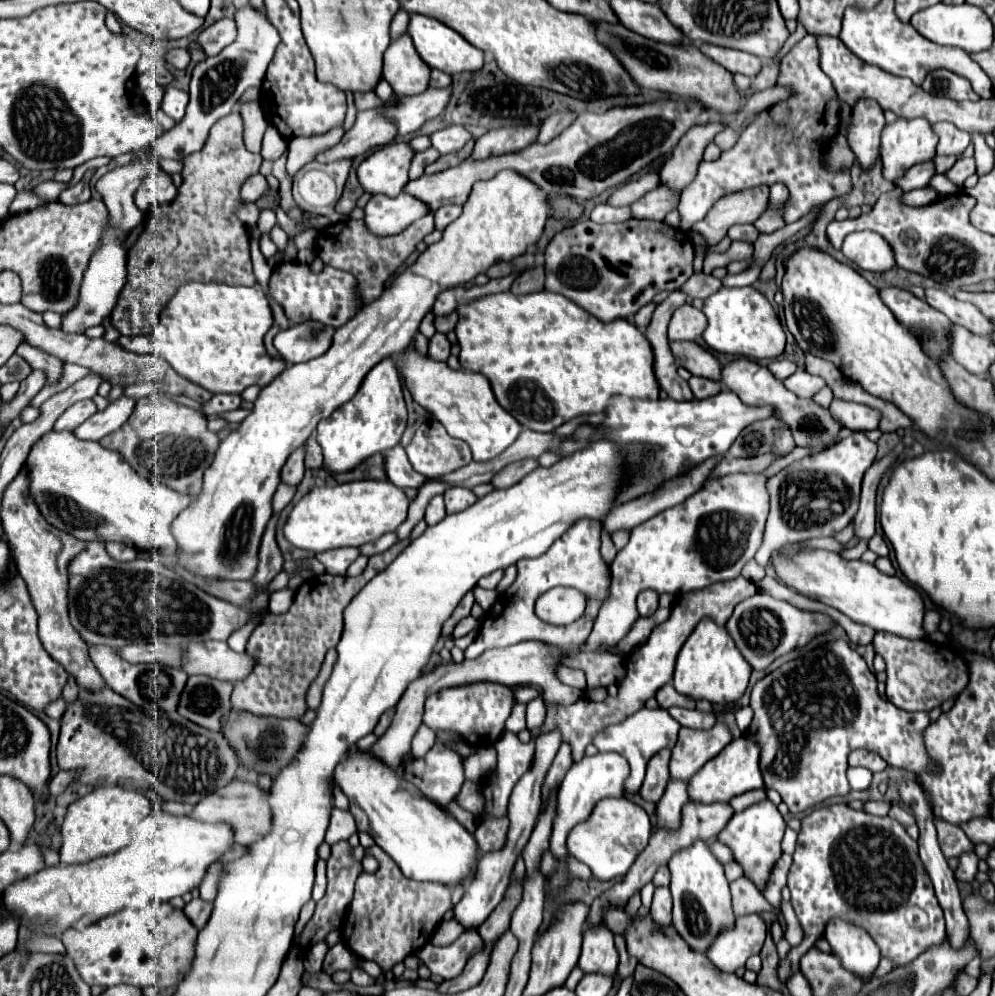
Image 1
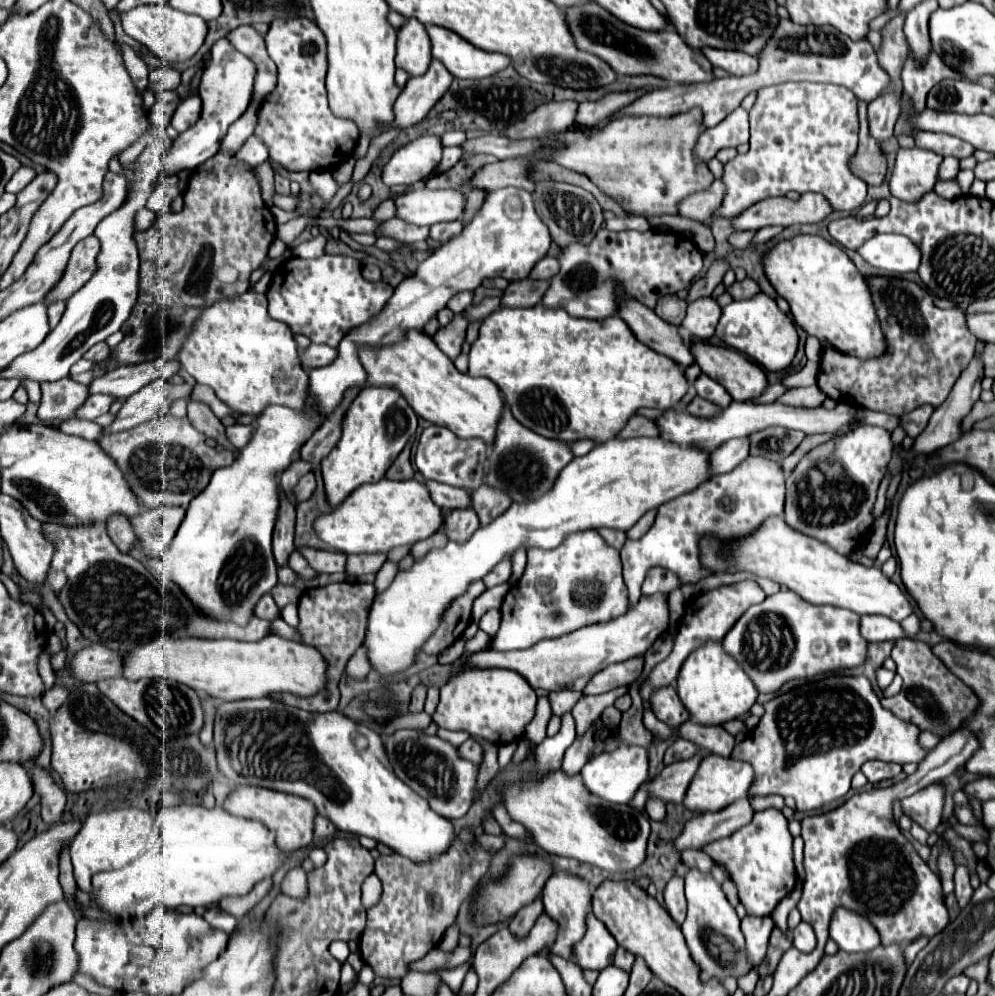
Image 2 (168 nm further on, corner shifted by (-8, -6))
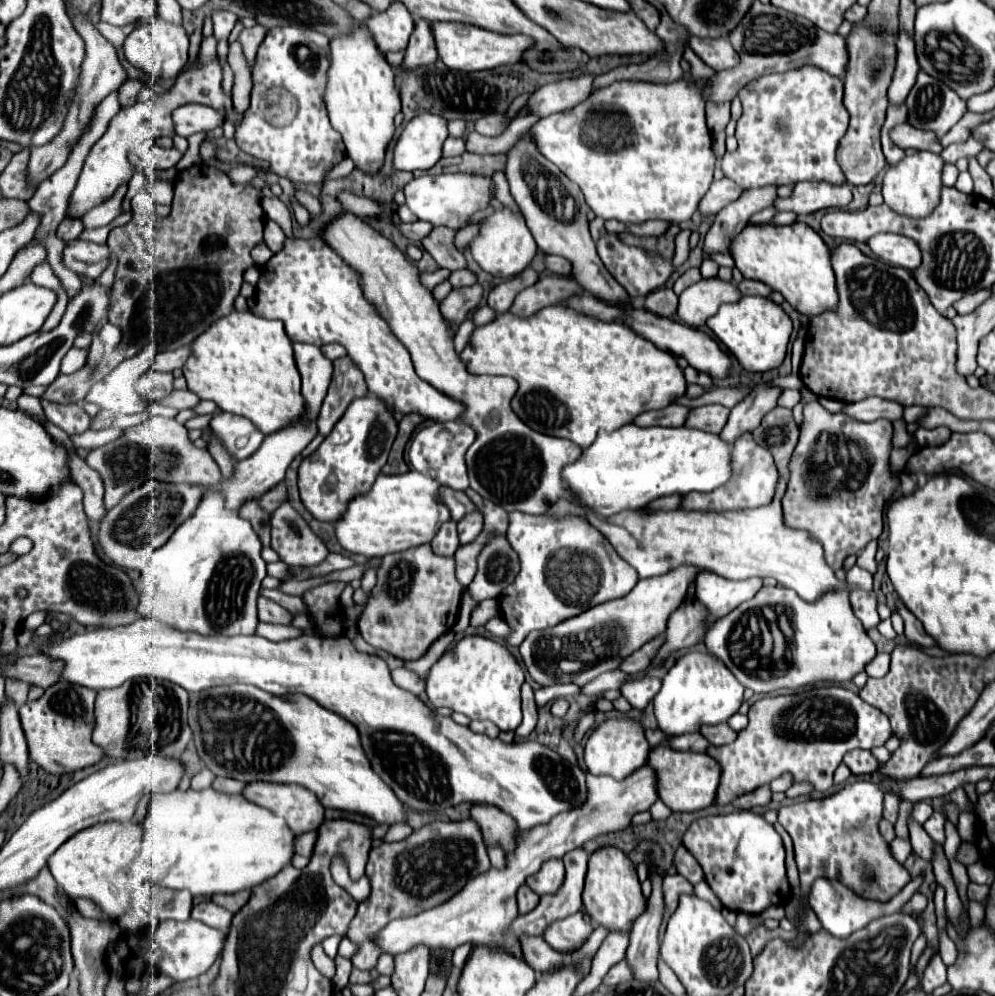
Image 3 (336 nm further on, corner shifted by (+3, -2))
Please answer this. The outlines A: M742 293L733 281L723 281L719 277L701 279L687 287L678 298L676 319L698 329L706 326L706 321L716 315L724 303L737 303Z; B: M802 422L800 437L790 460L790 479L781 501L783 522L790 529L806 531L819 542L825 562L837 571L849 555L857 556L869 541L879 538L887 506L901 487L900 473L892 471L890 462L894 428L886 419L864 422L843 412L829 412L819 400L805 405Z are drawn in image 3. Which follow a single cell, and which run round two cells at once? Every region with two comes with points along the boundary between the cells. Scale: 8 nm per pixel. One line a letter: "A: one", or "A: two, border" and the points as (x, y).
A: one
B: one

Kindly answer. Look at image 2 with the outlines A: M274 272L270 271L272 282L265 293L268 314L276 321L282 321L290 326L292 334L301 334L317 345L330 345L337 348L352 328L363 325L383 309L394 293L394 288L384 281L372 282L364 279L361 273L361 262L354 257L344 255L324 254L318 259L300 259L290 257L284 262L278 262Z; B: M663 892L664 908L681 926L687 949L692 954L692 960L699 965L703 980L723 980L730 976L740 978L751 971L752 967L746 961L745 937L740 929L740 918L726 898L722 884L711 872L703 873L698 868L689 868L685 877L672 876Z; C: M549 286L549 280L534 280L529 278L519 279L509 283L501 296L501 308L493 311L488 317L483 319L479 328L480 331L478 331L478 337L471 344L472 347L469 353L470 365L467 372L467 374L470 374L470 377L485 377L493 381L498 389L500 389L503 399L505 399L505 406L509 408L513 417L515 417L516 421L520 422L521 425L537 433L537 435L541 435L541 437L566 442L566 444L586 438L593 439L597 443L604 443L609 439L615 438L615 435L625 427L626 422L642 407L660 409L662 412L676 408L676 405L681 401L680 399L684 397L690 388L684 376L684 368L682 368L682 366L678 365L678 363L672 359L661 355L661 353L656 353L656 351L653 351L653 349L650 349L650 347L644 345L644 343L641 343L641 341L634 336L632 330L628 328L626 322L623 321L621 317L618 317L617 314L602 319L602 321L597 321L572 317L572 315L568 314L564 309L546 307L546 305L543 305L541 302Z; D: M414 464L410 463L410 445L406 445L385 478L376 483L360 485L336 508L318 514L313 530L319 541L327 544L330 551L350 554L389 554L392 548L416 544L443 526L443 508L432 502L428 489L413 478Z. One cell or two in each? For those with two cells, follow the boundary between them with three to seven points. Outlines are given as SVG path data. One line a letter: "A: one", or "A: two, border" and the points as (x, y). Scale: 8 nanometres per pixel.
A: one
B: two, border (683, 877), (686, 915), (681, 925)
C: two, border (540, 303), (538, 302), (528, 307), (501, 306)
D: two, border (385, 478), (397, 480), (413, 478)

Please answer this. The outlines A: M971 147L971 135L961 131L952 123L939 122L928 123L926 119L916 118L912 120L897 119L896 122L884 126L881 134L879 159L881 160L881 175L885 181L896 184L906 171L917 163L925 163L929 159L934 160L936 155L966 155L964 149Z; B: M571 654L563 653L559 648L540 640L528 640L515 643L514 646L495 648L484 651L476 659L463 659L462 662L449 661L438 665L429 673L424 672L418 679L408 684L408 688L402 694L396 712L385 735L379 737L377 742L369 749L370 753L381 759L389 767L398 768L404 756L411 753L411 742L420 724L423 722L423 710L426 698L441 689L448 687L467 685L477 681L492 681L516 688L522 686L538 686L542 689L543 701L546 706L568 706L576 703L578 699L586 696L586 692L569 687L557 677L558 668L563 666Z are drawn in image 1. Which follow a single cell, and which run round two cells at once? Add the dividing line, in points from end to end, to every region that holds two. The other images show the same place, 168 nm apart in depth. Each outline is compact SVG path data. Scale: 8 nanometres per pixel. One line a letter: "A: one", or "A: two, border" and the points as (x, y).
A: two, border (932, 124), (931, 128), (938, 140), (935, 149), (937, 154)
B: one

